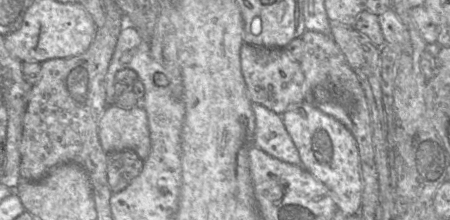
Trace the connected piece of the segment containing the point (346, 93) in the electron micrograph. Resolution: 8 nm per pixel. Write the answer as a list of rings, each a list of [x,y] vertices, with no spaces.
[[[306,30],[300,37],[305,45],[305,52],[301,58],[300,66],[305,76],[303,91],[304,101],[311,104],[320,111],[326,113],[341,122],[354,136],[359,150],[361,178],[363,183],[362,200],[364,193],[370,193],[370,187],[379,183],[378,172],[375,164],[375,150],[373,145],[373,127],[371,112],[366,99],[365,92],[360,80],[354,70],[348,64],[344,54],[331,38],[330,35]]]

